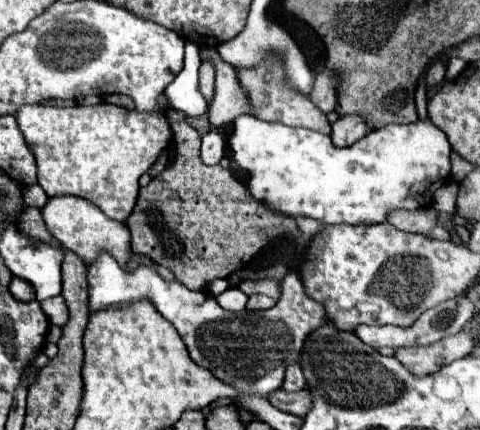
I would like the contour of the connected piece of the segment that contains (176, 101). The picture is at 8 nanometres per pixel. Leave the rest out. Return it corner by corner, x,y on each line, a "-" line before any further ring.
195,43
185,45
185,65
181,73
175,77
175,81
169,83
165,89
165,95
169,99
169,105
175,111
185,113
187,117
197,117
207,111
207,101
199,93
199,49

